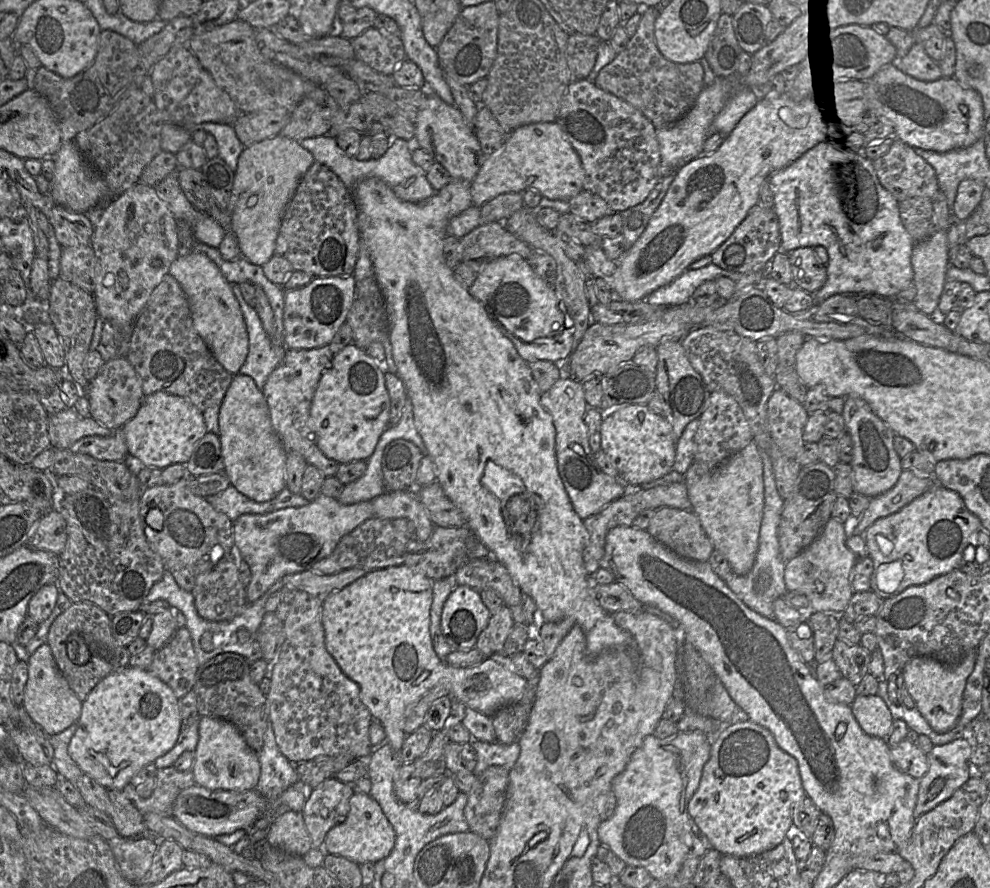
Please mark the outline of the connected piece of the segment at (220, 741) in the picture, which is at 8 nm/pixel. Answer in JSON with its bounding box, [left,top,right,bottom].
[192,717,261,791]

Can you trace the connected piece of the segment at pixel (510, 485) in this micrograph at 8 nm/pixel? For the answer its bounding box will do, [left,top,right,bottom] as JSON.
[481,460,525,507]

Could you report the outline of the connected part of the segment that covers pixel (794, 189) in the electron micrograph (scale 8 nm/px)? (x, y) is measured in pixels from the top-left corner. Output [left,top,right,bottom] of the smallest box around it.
[770,140,915,304]

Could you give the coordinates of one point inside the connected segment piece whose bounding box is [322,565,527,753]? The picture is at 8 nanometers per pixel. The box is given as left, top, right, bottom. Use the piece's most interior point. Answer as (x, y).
(377, 629)

